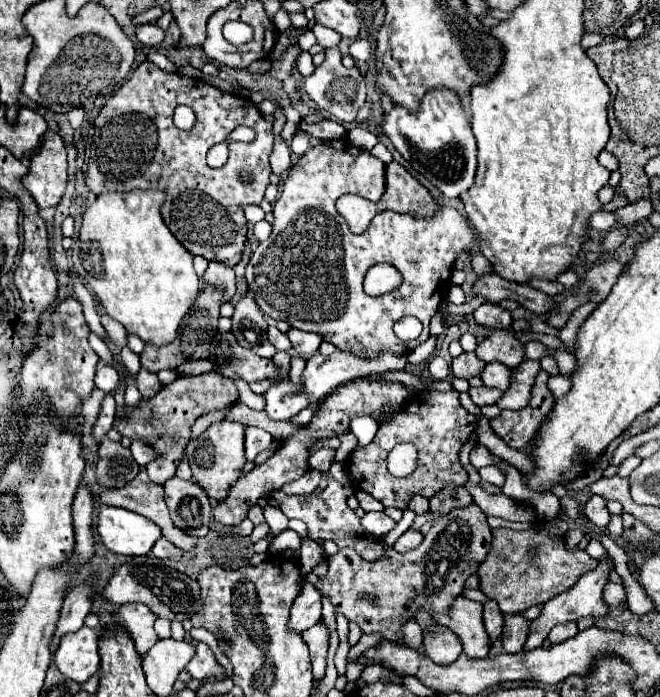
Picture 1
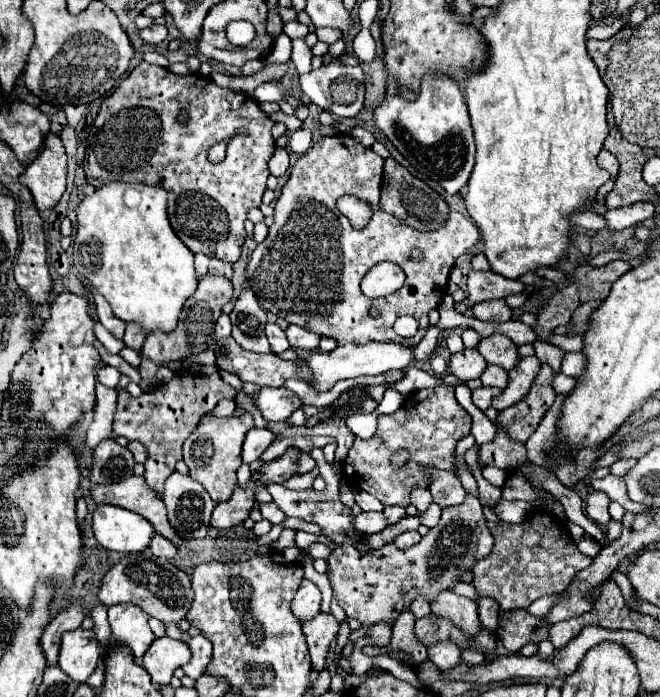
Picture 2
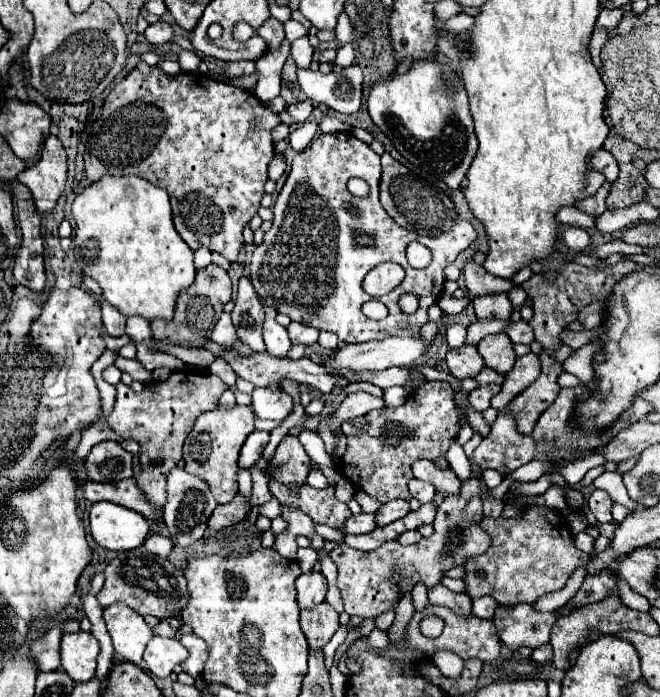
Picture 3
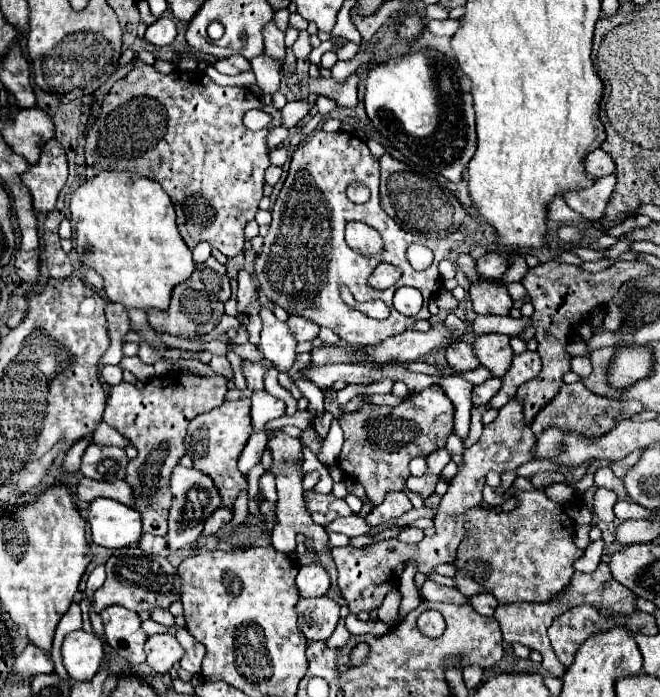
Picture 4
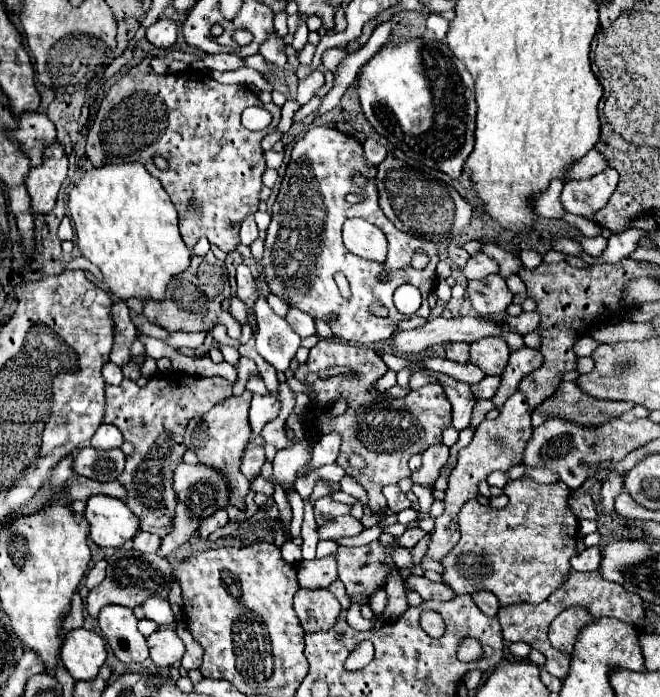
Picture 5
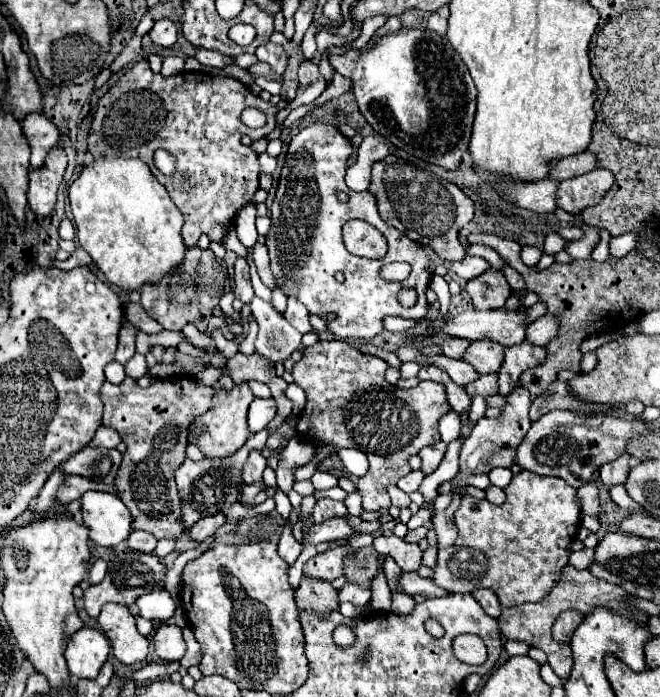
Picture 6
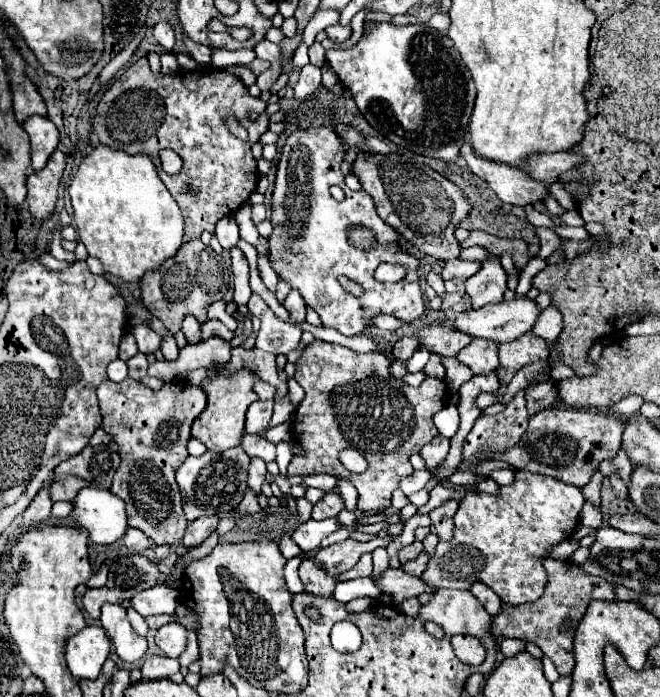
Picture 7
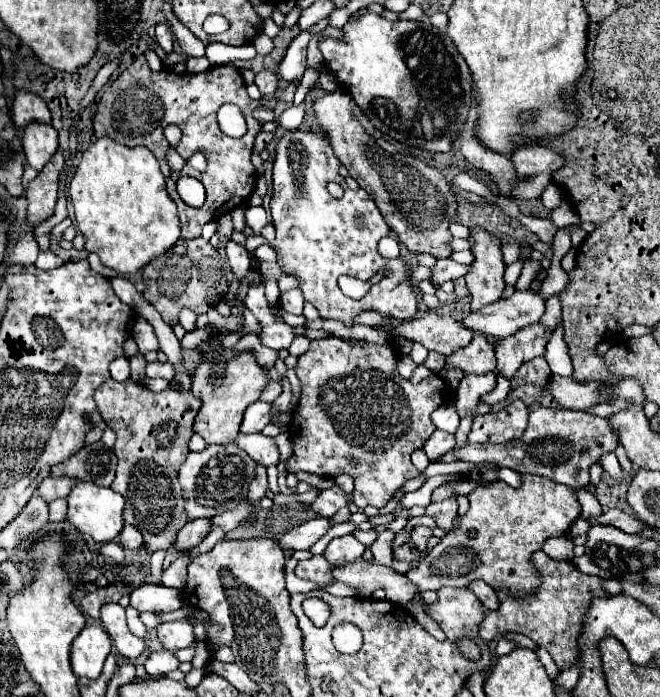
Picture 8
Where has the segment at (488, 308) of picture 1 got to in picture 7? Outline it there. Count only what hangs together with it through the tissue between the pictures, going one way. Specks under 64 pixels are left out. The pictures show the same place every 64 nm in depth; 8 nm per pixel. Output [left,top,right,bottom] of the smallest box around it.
[466,256,506,308]

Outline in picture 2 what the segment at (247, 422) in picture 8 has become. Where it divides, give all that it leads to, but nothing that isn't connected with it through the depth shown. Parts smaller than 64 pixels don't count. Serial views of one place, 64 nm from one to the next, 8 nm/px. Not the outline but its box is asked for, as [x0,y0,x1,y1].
[258,388,302,420]

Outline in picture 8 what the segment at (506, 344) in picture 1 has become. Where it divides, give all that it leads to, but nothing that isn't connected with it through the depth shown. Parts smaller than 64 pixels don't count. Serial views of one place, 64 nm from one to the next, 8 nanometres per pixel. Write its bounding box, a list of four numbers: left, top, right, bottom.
[440,336,496,378]

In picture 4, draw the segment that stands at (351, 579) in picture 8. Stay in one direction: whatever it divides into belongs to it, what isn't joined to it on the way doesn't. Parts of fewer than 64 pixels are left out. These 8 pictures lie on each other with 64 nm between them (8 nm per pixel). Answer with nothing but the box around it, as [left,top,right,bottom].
[422,580,468,606]

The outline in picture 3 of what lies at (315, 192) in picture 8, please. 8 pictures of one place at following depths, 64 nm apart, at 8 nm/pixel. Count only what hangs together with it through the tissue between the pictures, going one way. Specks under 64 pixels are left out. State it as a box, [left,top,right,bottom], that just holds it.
[250,132,478,344]

